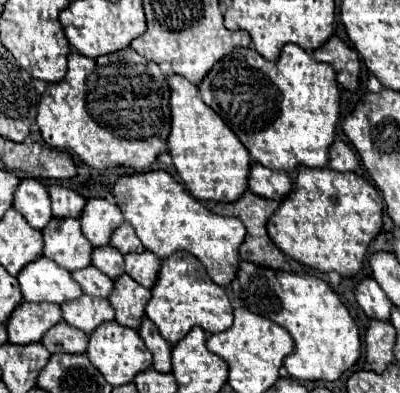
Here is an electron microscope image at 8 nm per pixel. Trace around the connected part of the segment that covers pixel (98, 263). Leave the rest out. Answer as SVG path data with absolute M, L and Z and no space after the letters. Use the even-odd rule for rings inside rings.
M112 246L94 248L94 252L92 252L92 264L100 272L110 276L112 280L116 280L120 274L124 274L124 256L116 248L112 248Z

